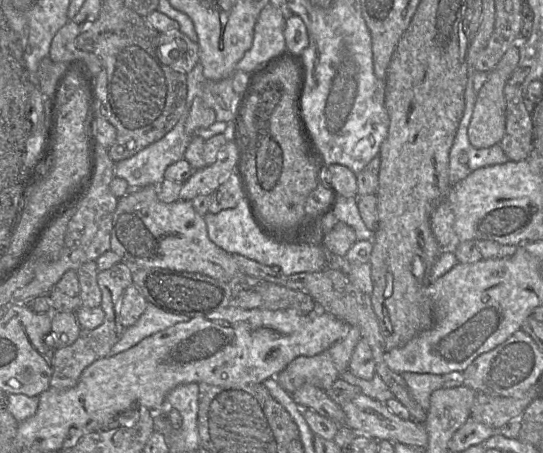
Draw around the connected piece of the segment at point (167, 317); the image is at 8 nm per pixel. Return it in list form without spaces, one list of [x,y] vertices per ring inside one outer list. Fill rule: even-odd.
[[[147,302],[145,312],[137,323],[124,330],[121,339],[112,347],[109,356],[115,356],[137,345],[143,339],[170,328],[178,323],[187,322],[191,318],[174,314]]]

